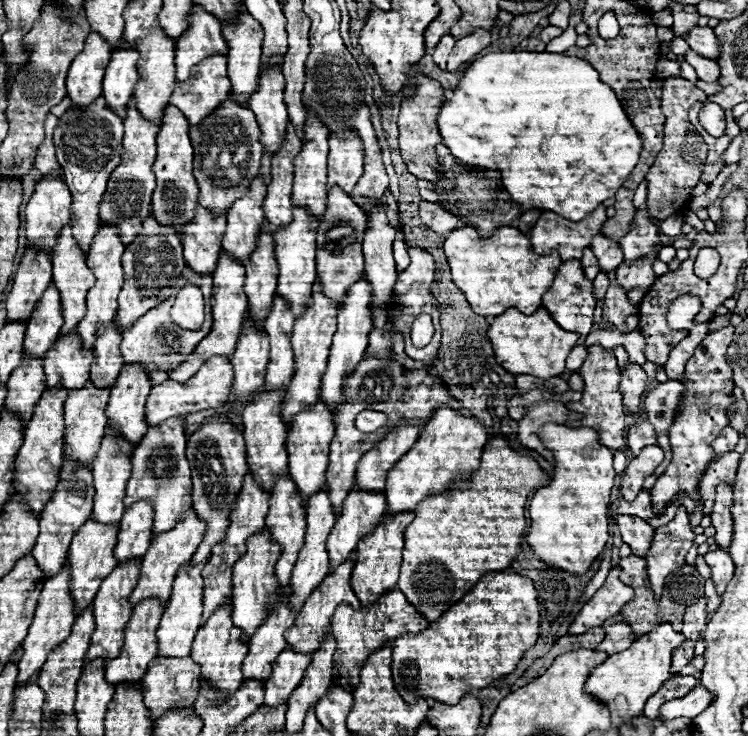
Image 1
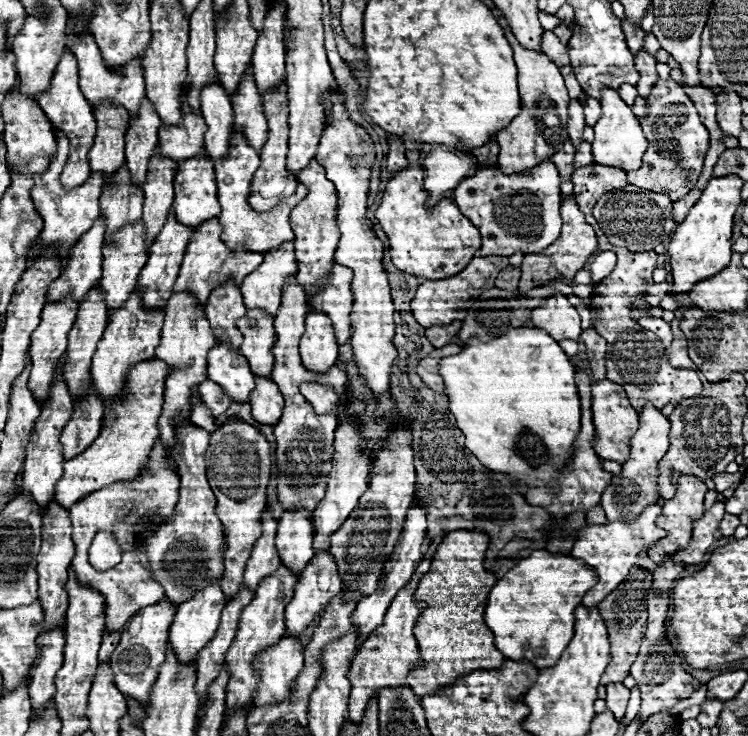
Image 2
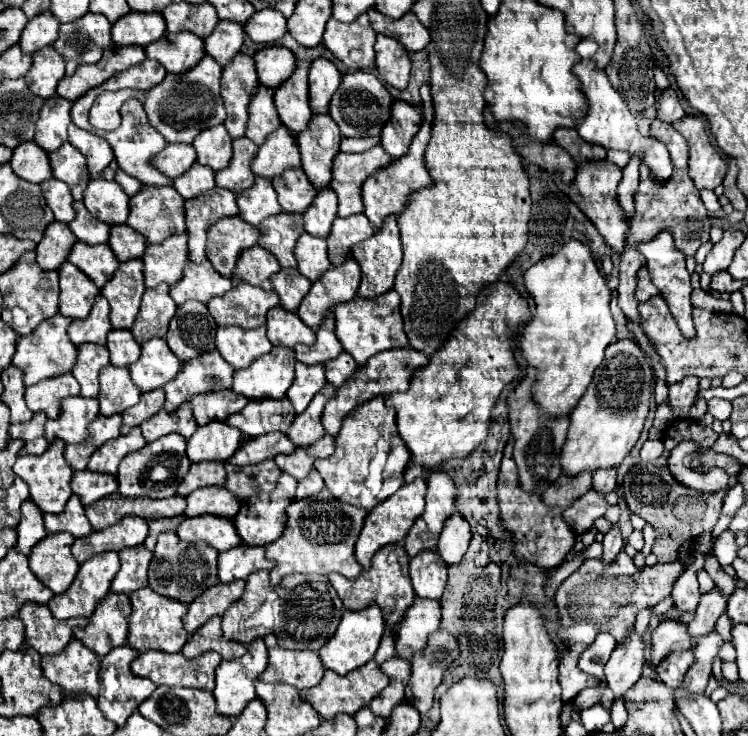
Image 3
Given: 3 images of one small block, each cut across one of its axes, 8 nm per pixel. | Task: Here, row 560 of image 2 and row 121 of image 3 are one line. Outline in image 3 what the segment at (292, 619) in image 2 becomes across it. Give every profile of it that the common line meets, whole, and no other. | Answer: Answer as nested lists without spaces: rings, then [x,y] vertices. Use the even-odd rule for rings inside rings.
[[[314,114],[308,128],[296,136],[300,162],[312,184],[328,188],[332,180],[332,160],[340,150],[340,130],[330,114]]]

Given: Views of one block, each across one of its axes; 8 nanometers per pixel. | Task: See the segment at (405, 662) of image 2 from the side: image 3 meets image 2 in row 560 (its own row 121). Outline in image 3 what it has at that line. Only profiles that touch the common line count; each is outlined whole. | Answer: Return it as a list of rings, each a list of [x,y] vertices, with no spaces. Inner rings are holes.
[[[424,84],[420,88],[420,98],[422,98],[422,112],[424,114],[422,114],[422,122],[420,122],[420,130],[418,130],[418,134],[410,142],[408,154],[398,158],[398,160],[392,160],[388,166],[384,166],[378,172],[374,172],[372,176],[368,176],[368,180],[362,184],[364,214],[368,216],[368,220],[372,222],[374,228],[380,228],[386,216],[398,214],[400,210],[404,210],[404,204],[406,204],[406,198],[408,198],[410,192],[426,188],[426,186],[432,184],[432,178],[430,178],[430,174],[428,174],[428,170],[424,166],[424,148],[426,148],[428,140],[430,140],[430,124],[432,124],[432,118],[434,118],[432,96],[430,96],[428,84]]]

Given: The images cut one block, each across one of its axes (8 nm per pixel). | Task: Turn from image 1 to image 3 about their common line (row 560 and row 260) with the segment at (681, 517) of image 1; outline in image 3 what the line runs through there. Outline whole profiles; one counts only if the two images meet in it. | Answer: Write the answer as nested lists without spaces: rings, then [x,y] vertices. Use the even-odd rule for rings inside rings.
[[[660,232],[654,240],[650,242],[644,242],[644,244],[638,244],[638,252],[646,258],[646,268],[650,272],[650,278],[652,278],[652,284],[660,290],[662,298],[666,300],[680,332],[684,334],[684,338],[694,338],[696,336],[696,328],[692,324],[692,304],[690,304],[690,274],[686,270],[686,264],[684,264],[684,254],[682,252],[676,252],[676,246],[674,246],[674,240],[672,240],[672,234],[670,232]]]

